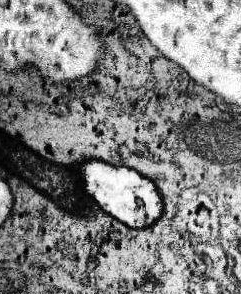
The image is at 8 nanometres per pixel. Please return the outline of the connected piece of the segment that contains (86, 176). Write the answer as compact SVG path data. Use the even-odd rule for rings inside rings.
M86 159L78 161L70 167L78 177L80 191L90 197L102 211L116 217L128 227L148 227L162 215L162 199L154 187L154 183L134 169L128 167L114 167L100 159Z

